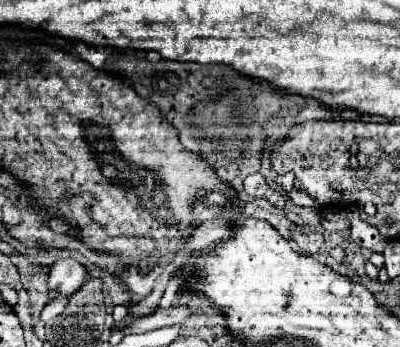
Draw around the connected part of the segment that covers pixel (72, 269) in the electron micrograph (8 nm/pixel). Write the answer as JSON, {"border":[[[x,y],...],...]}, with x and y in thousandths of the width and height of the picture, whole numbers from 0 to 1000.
{"border":[[[145,746],[130,775],[125,775],[125,804],[120,804],[120,833],[125,833],[125,862],[140,850],[165,850],[175,856],[200,821],[220,804],[220,775],[195,758],[190,746]]]}

